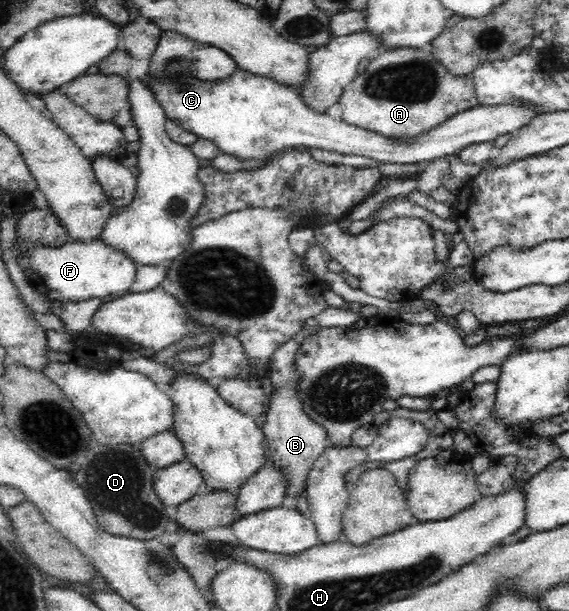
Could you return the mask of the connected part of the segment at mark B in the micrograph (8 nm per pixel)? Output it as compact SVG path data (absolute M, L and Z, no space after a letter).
M310 317L305 320L300 330L291 336L290 340L272 352L269 358L270 362L266 366L267 377L272 383L272 396L269 400L269 411L266 422L264 422L263 435L265 441L268 442L270 455L274 457L274 463L280 465L282 471L286 473L286 479L288 479L288 494L286 496L290 498L298 498L302 492L305 494L307 474L312 468L313 462L328 446L326 443L327 430L304 411L304 402L298 393L300 392L298 384L302 382L304 373L298 369L296 356L304 340L320 330L322 330L322 325L318 323L318 319Z

